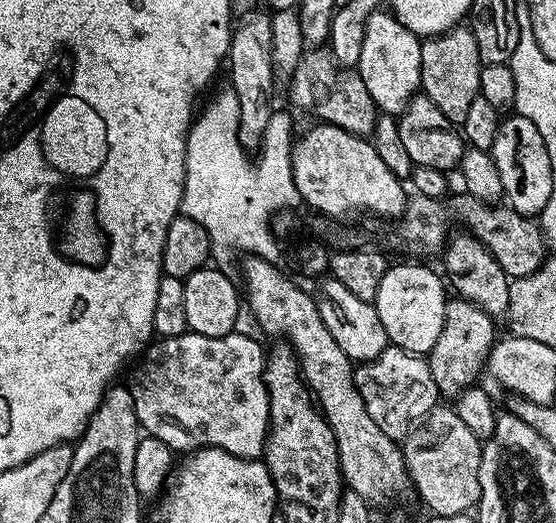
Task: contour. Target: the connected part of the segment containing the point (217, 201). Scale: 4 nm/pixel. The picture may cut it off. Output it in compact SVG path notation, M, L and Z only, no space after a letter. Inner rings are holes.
M223 86L207 102L206 109L195 115L190 133L186 135L186 173L180 212L192 218L192 222L204 226L210 239L213 263L227 274L233 273L233 268L235 271L236 261L243 254L277 261L279 241L274 235L272 217L279 211L301 205L299 190L292 177L294 133L291 116L282 108L271 114L262 132L262 152L254 164L242 149L244 141L238 134L239 130L240 101L233 88Z

